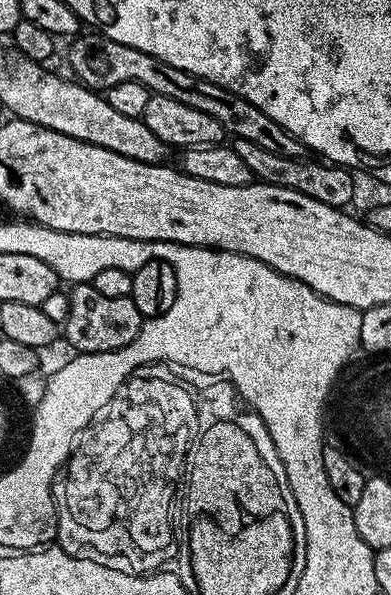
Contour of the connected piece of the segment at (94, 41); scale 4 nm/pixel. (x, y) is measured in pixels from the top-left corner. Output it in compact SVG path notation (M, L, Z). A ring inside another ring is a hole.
M99 34L84 35L77 35L68 48L68 64L73 72L71 75L84 87L106 90L110 86L118 86L118 82L142 82L142 86L146 86L155 95L174 98L174 102L182 102L182 106L194 106L194 110L202 110L202 114L218 118L229 137L246 138L246 142L254 142L254 146L262 146L262 150L270 150L270 154L289 156L295 160L309 155L310 149L301 140L293 138L285 128L278 126L274 118L262 114L258 106L226 90L222 85L186 70L178 70L178 66L170 66L170 62L154 58L154 54L134 50L134 46L122 46L122 42L114 42Z

